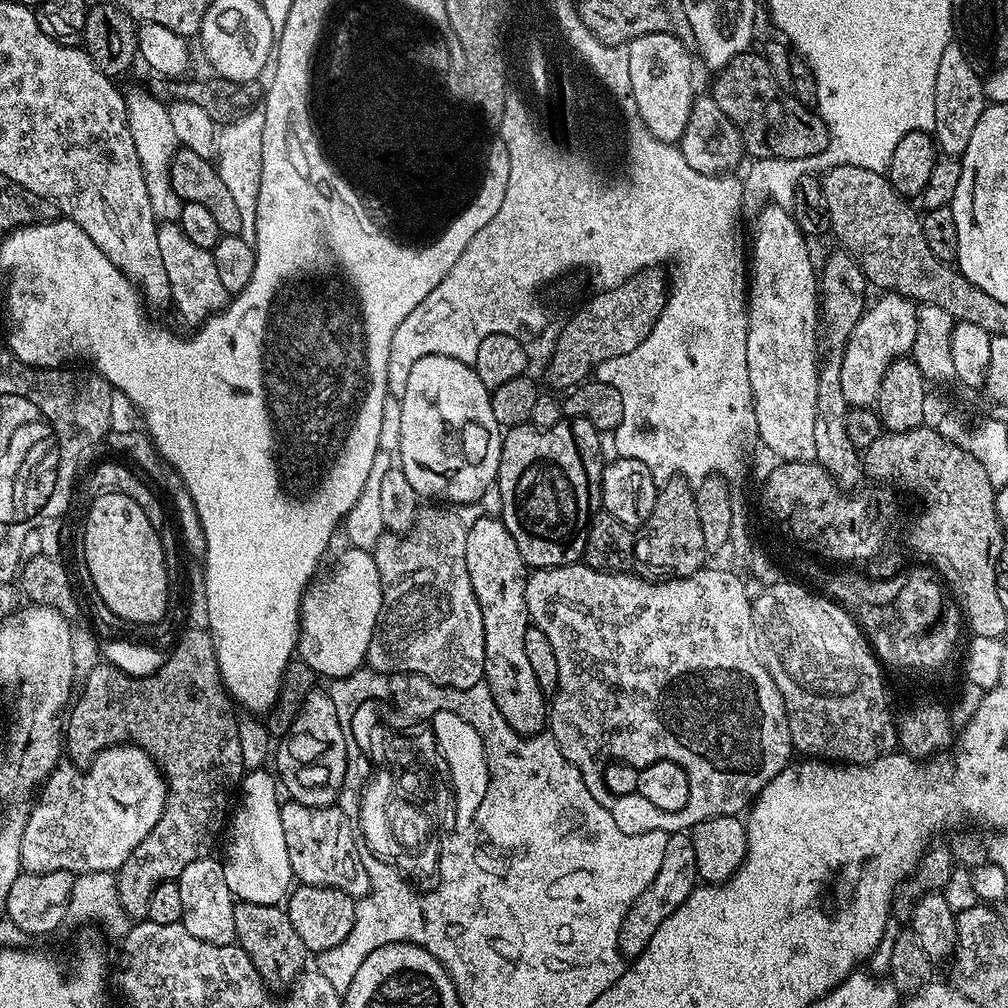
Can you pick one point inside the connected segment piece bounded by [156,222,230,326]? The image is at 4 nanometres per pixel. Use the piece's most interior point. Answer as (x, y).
(197, 292)

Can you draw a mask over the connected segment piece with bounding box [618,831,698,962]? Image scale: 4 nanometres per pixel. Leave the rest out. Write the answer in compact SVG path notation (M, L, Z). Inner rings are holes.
M687 831L670 832L666 838L666 846L662 854L662 862L654 874L652 883L630 906L630 910L622 918L620 929L618 930L618 946L620 954L625 961L631 962L650 946L650 938L654 938L654 933L658 931L658 926L690 898L690 894L698 887L698 877L696 874L696 859L694 858L694 842Z

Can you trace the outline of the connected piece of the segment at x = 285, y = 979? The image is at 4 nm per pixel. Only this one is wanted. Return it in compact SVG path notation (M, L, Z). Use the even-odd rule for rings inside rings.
M239 901L234 910L234 926L240 948L246 950L269 989L280 990L276 988L282 987L283 984L291 985L300 973L305 971L304 959L309 959L310 956L308 947L302 942L302 938L298 938L294 926L290 926L290 918L283 907Z

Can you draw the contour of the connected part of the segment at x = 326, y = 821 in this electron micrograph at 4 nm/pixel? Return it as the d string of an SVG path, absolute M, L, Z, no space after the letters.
M284 802L280 805L280 813L282 834L286 834L286 850L290 850L292 874L300 884L342 890L342 894L353 898L371 892L372 883L357 853L350 818L346 818L338 806L307 808L304 804Z

